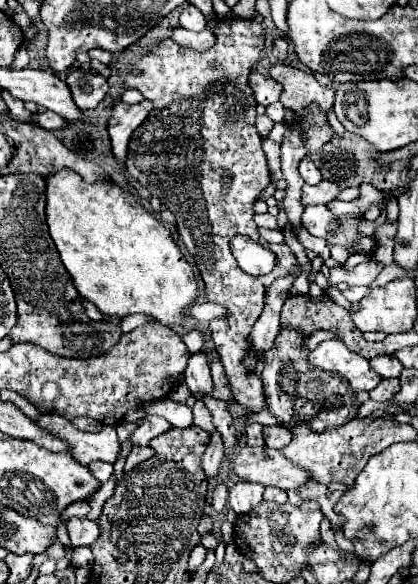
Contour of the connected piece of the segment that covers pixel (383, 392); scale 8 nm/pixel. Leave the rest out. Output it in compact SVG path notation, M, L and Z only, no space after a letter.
M383 379L379 383L379 387L375 387L373 391L369 391L369 397L373 401L389 401L399 391L399 387L401 387L399 379Z

